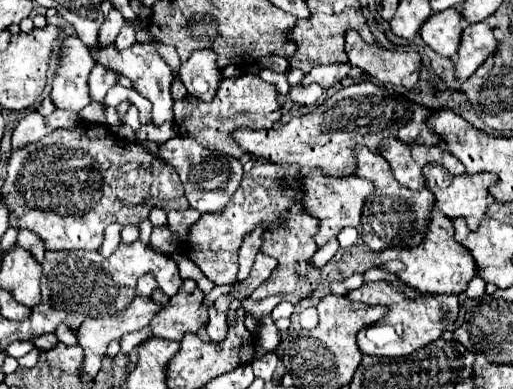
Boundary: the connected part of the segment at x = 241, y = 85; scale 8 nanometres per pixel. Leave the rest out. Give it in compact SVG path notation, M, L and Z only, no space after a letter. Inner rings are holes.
M240 75L232 79L224 79L224 87L218 89L216 97L210 103L204 103L194 97L184 97L174 103L174 121L180 129L180 135L196 139L202 147L210 151L222 151L236 159L242 159L246 153L232 141L232 133L236 129L270 129L282 117L282 107L278 103L278 89L258 75Z

